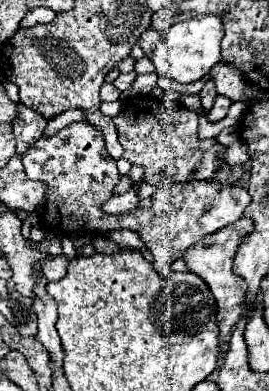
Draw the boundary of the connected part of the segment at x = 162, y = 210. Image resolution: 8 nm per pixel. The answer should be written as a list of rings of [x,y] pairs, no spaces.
[[[189,181],[189,183],[161,183],[153,197],[155,219],[139,231],[139,237],[155,257],[153,267],[159,275],[171,275],[171,263],[195,245],[201,237],[219,231],[221,227],[237,221],[245,207],[251,203],[251,197],[245,187],[227,185],[217,181]]]

